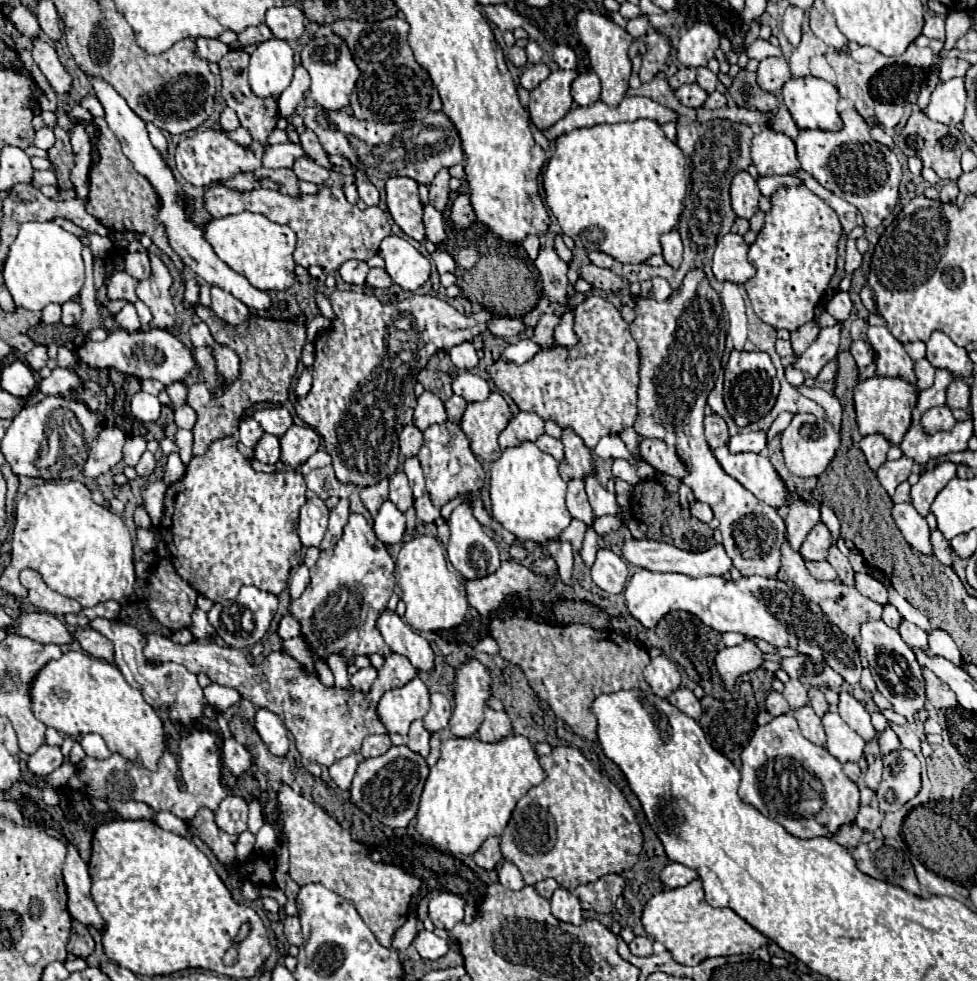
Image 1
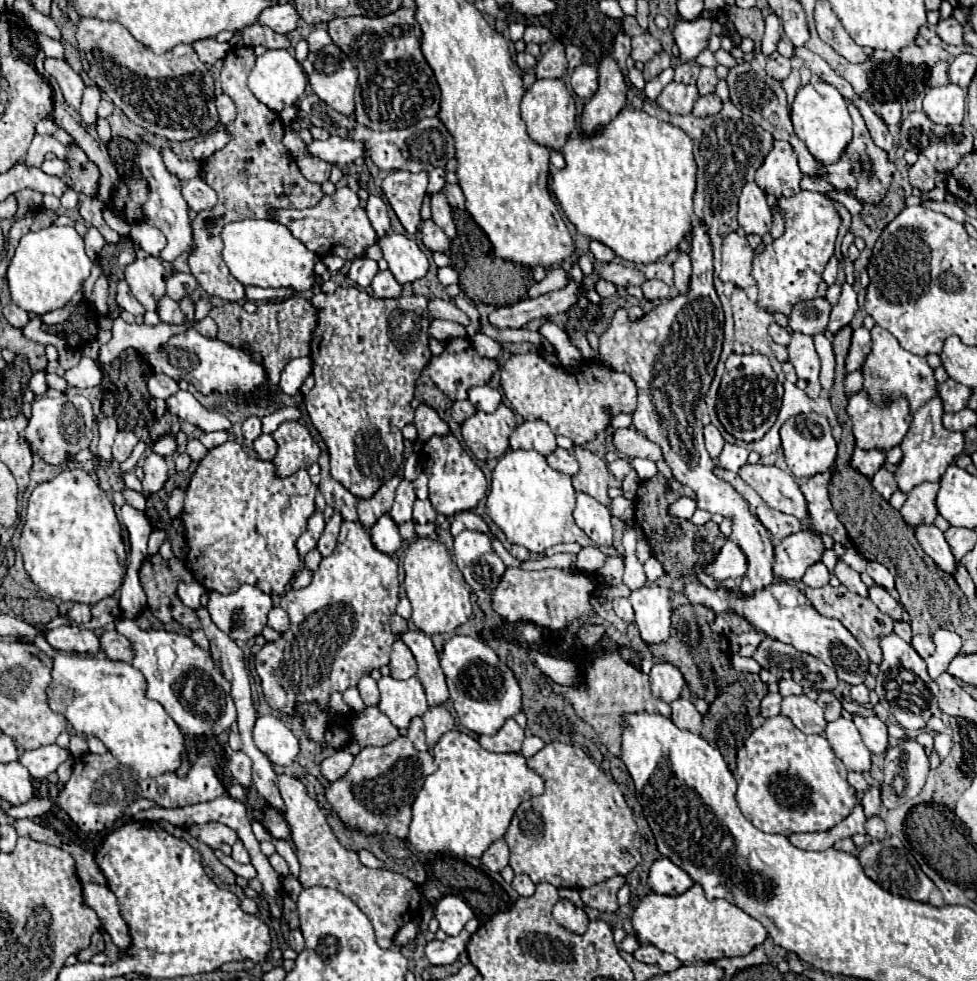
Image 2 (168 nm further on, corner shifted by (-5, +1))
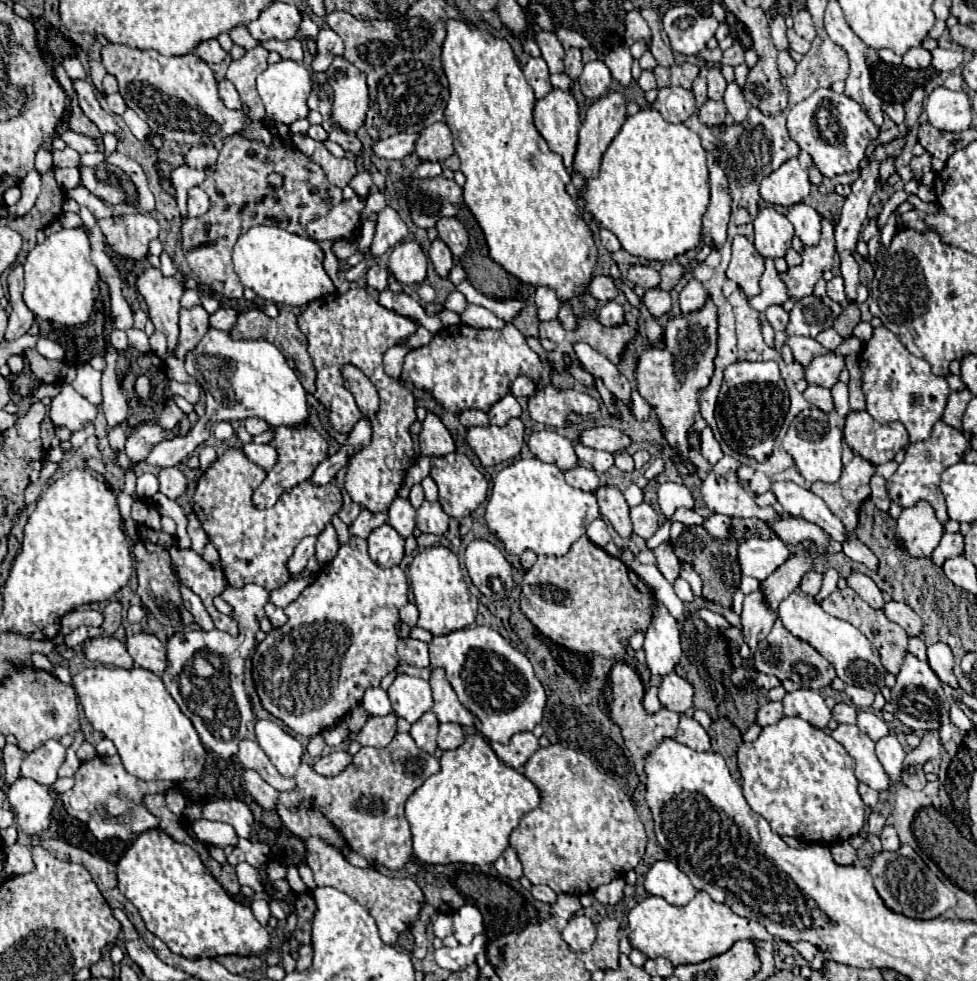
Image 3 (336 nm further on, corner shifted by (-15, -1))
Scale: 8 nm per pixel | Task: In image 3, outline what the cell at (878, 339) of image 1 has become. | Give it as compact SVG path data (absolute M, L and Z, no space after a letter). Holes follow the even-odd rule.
M877 327L873 339L863 347L859 355L859 367L863 371L863 393L867 399L867 413L879 423L901 421L907 427L911 441L921 441L931 435L935 421L943 417L949 385L943 377L931 371L931 365L907 351L907 347L887 327Z

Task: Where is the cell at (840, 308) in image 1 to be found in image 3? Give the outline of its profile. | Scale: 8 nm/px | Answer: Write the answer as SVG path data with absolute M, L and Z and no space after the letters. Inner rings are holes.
M833 277L827 283L827 295L831 299L835 299L837 303L845 303L845 289L843 289L843 279L841 277Z

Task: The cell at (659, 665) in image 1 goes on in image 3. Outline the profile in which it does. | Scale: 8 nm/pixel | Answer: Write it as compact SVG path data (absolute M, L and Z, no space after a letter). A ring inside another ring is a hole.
M669 673L659 685L659 701L671 711L685 713L693 705L693 685L677 673Z

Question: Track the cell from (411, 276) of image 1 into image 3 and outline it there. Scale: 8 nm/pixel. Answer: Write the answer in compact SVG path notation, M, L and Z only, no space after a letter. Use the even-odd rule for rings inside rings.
M403 241L393 247L389 257L389 271L403 285L419 285L427 277L429 259L415 241Z

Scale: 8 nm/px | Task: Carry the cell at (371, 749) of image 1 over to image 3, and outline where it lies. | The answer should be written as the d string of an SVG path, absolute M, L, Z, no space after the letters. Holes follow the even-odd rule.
M389 713L383 717L371 715L365 727L355 735L361 747L387 747L397 733L397 715Z

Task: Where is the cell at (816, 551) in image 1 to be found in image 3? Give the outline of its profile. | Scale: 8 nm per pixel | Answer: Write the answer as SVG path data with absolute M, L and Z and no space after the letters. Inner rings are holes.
M803 547L797 553L791 553L791 557L777 567L761 585L767 587L767 603L771 603L771 609L777 611L779 603L799 587L801 577L813 569L813 561L809 551Z

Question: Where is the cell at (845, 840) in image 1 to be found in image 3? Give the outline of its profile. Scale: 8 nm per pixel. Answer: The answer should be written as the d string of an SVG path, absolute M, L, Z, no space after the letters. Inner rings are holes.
M839 841L839 843L831 845L831 853L833 853L835 863L839 863L839 865L853 865L857 859L857 853L849 841Z

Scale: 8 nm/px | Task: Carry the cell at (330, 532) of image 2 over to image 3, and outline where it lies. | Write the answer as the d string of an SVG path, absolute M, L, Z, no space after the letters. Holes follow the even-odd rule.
M329 523L329 525L323 529L323 533L319 535L319 541L317 541L315 557L317 557L319 565L327 565L327 563L337 555L337 549L339 549L337 531L335 531L335 527Z

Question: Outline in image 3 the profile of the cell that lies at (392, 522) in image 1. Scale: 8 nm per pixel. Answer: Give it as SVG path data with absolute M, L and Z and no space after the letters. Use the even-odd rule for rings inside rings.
M381 525L367 537L369 541L369 557L381 567L399 565L405 555L405 539L389 525Z

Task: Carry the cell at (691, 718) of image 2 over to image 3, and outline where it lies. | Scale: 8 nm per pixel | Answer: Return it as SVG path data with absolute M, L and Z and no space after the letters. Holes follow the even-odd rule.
M685 713L681 715L681 723L679 723L679 731L677 731L675 739L679 739L679 743L685 743L695 751L709 751L711 749L707 731L701 727L701 723L697 723L693 717L689 717Z

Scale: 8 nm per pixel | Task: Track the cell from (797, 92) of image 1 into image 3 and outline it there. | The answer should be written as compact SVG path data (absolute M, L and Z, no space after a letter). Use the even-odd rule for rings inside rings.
M817 89L811 97L797 103L789 111L787 127L791 139L795 139L797 145L811 155L813 163L825 177L855 171L865 157L867 145L879 133L871 119L867 119L867 115L861 111L859 103L855 103L847 95L835 93L833 89Z

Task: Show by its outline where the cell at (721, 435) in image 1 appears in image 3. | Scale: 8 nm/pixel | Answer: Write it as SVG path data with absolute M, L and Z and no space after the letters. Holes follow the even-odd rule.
M705 427L705 429L701 431L701 453L705 455L705 459L707 459L709 463L717 463L717 461L723 457L721 445L719 445L717 439L713 437L711 427Z

